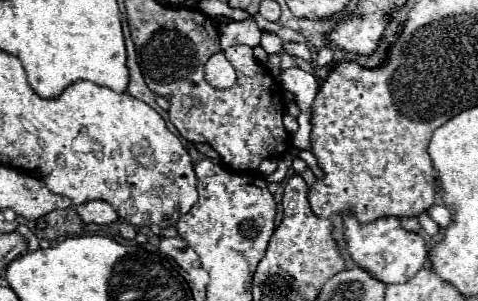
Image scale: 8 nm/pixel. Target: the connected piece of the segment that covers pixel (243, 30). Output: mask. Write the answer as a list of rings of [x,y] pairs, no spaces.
[[[245,19],[245,21],[229,21],[223,29],[221,29],[221,47],[227,49],[235,43],[243,43],[251,47],[251,37],[261,37],[261,31],[257,27],[257,23],[253,19]]]

